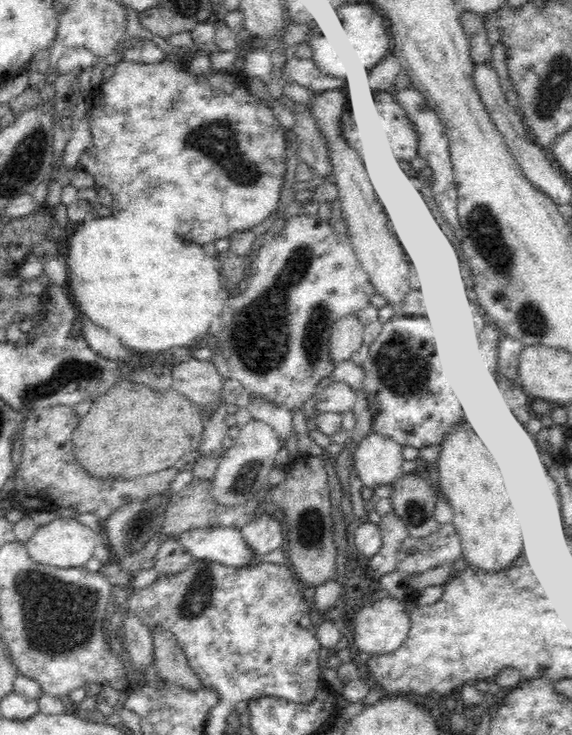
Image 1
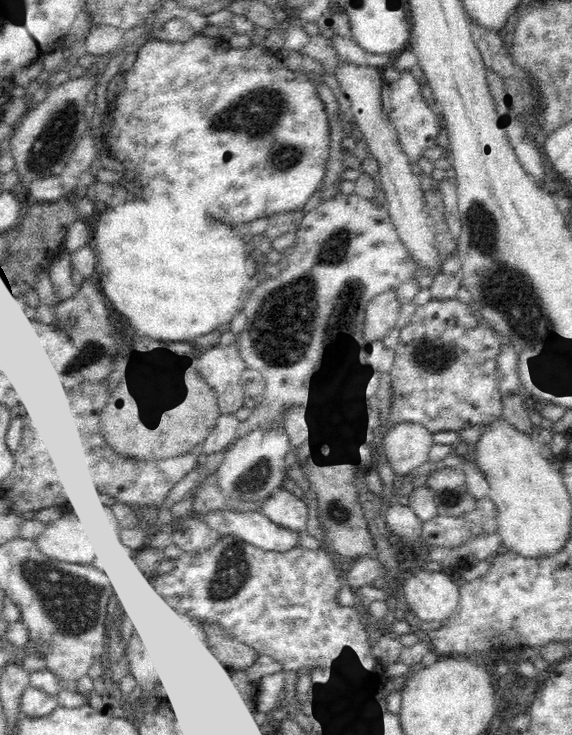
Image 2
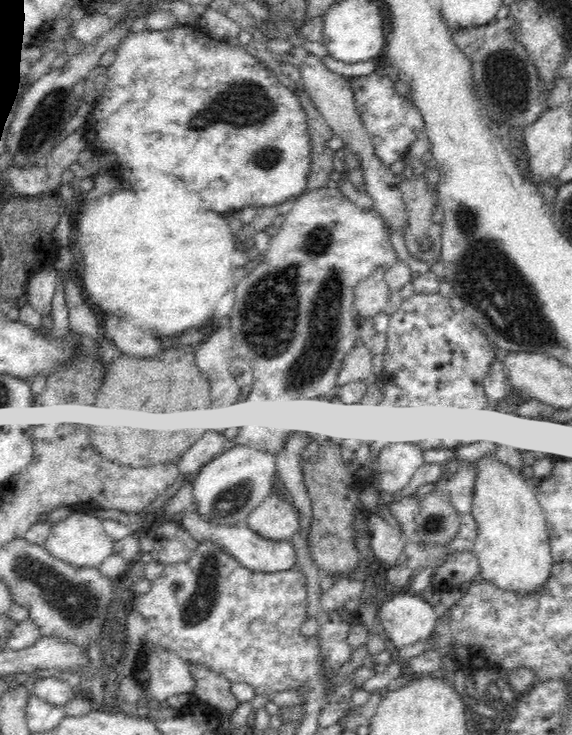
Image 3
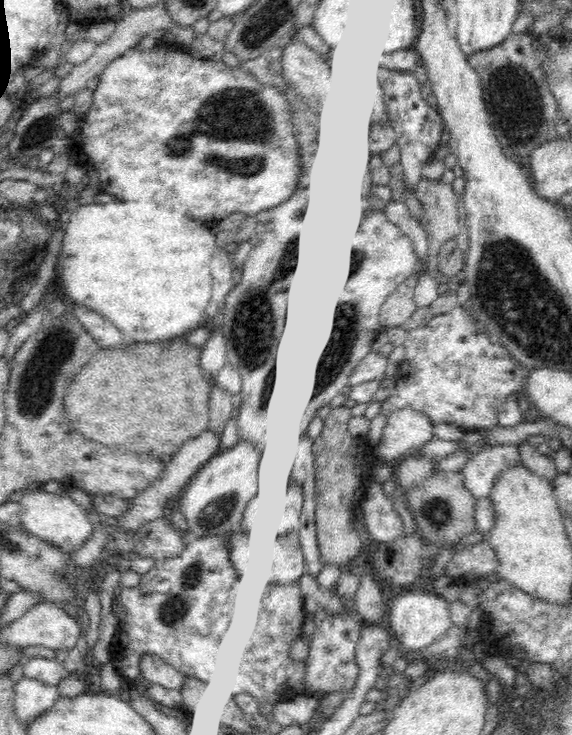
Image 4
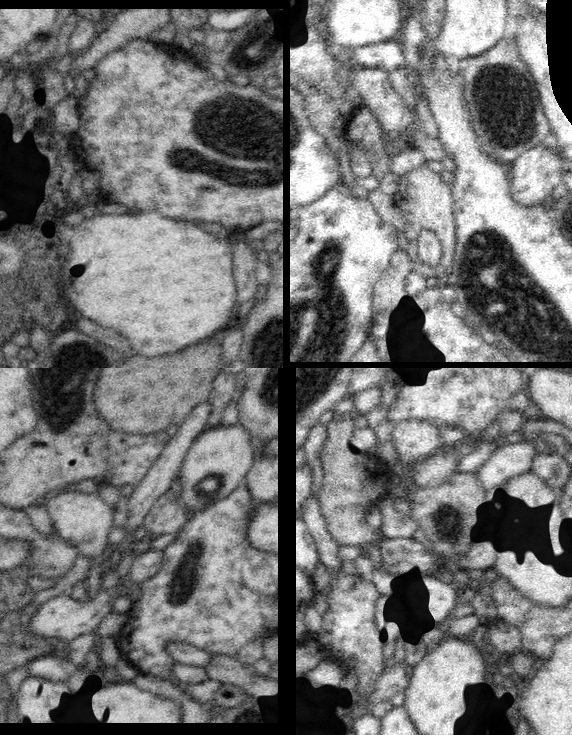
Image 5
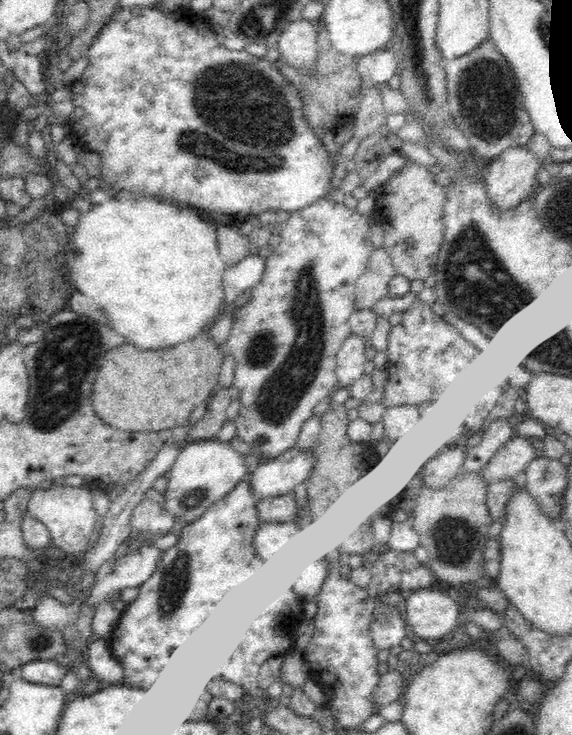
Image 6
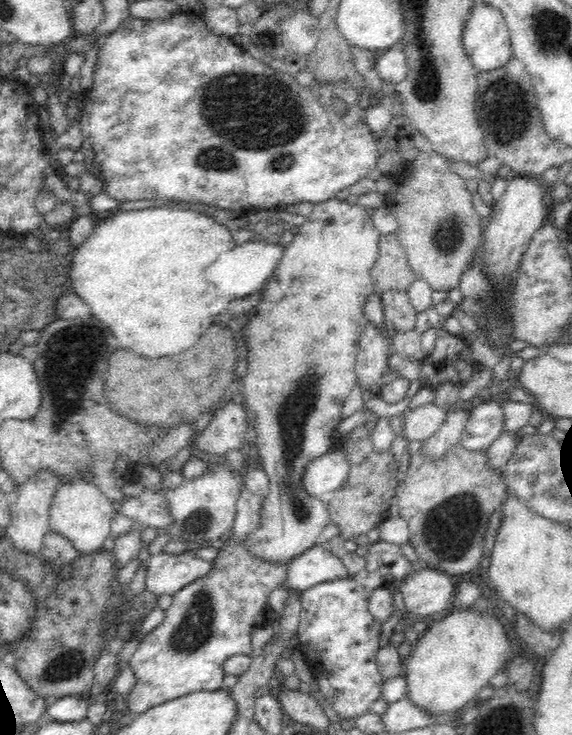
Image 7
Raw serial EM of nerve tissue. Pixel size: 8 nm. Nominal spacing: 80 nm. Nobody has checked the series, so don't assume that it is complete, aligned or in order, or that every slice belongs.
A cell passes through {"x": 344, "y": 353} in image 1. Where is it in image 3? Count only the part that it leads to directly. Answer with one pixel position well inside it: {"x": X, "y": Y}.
{"x": 372, "y": 295}

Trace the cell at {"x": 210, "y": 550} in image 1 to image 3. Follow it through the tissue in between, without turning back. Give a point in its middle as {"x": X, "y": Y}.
{"x": 259, "y": 555}

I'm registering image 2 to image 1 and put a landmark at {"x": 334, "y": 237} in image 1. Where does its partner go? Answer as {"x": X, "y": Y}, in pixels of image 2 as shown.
{"x": 373, "y": 216}

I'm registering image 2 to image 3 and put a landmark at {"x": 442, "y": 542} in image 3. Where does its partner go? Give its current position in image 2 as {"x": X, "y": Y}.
{"x": 462, "y": 518}

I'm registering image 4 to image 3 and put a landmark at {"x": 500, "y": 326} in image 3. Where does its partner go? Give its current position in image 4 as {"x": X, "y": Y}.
{"x": 521, "y": 338}

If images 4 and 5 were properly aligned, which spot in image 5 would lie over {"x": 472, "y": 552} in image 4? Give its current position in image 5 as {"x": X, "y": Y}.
{"x": 474, "y": 547}

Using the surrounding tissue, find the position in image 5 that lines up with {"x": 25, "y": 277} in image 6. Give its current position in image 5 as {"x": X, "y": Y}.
{"x": 20, "y": 295}

